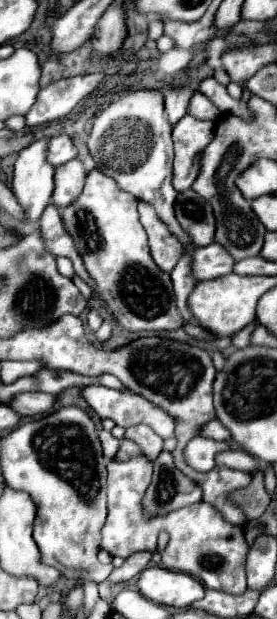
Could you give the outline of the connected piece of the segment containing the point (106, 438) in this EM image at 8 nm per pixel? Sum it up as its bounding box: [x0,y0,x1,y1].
[100,430,120,460]

